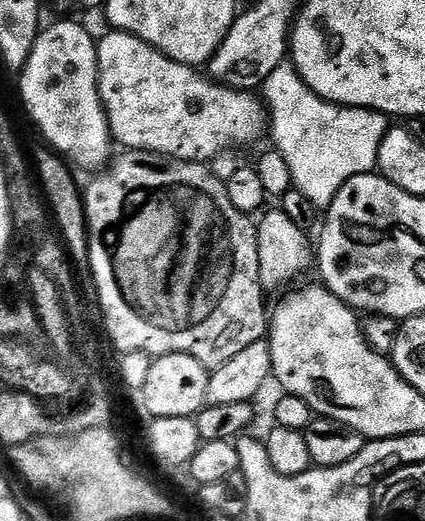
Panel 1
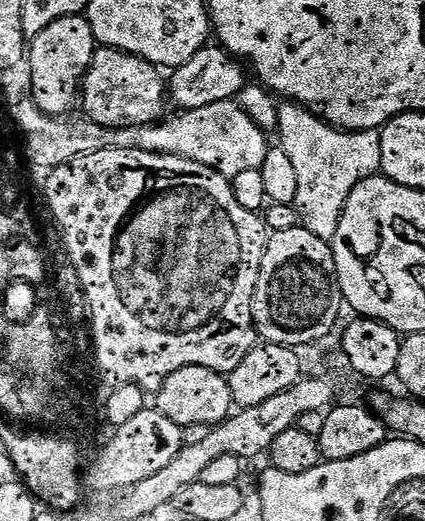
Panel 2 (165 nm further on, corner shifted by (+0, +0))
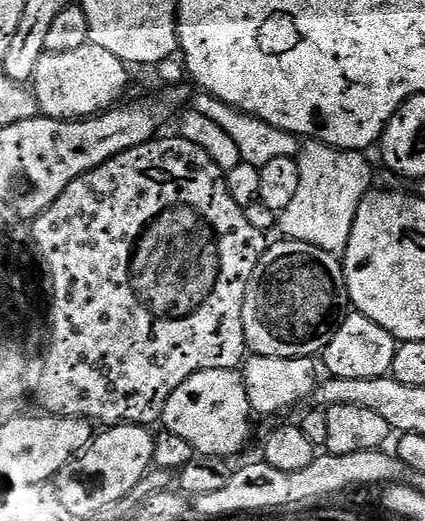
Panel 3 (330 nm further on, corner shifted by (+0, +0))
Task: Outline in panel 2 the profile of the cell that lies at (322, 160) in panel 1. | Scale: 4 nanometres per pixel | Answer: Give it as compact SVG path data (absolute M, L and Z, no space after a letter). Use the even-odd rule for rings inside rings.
M288 102L288 112L284 112L284 133L278 136L278 147L290 158L298 178L294 207L303 227L309 228L318 238L331 241L354 186L380 172L382 146L379 131L350 132L334 128L316 113Z

